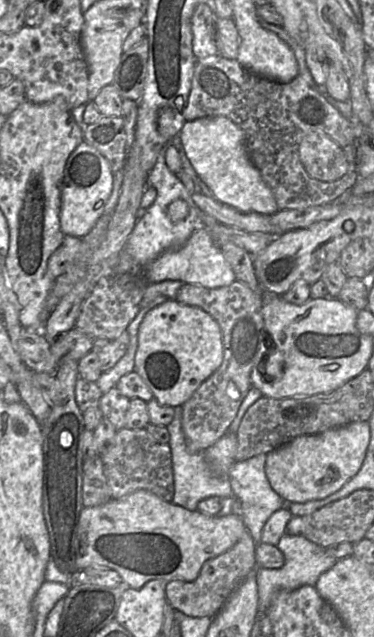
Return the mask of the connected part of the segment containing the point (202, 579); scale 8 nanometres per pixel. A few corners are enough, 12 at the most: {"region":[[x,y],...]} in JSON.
{"region":[[246,530],[206,560],[193,581],[165,584],[167,602],[190,617],[214,617],[257,567]]}

